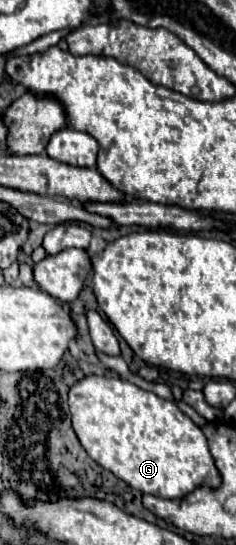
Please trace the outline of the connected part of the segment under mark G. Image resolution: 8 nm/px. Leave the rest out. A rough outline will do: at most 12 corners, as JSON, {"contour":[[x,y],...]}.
{"contour":[[125,379],[69,389],[89,457],[179,499],[219,485],[203,431]]}

